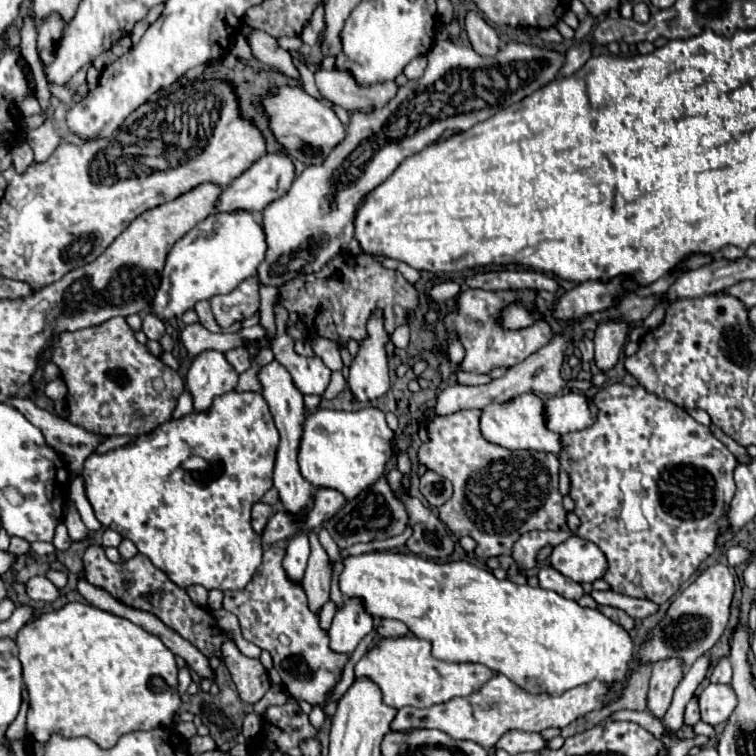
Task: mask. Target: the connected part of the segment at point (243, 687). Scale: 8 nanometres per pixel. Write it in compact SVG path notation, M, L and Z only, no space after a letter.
M222 643L222 657L236 683L236 689L246 703L258 703L270 689L268 671L262 667L260 659L252 659L240 653L236 643Z

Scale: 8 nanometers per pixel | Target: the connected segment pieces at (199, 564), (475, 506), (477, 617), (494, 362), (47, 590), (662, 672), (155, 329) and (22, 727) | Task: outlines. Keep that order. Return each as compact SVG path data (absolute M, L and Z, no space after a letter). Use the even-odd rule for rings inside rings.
M230 391L222 397L214 399L214 405L208 413L188 413L178 421L166 421L154 433L146 433L136 437L134 443L128 443L120 449L112 449L106 453L92 453L84 461L82 479L86 487L86 497L94 509L96 519L106 527L118 531L122 537L136 543L138 551L146 555L154 567L162 569L178 587L188 589L190 585L202 585L206 589L244 589L246 583L256 573L258 565L262 563L262 543L258 533L250 529L250 507L254 501L258 501L270 487L272 487L272 471L274 471L274 459L276 459L276 447L278 447L278 431L274 427L274 419L270 415L270 409L260 393L238 393Z
M478 409L454 413L450 417L434 417L428 425L430 441L422 443L418 451L418 463L452 481L454 495L450 497L450 501L446 501L446 505L440 507L440 519L456 537L472 537L476 541L476 555L482 559L490 559L498 555L508 555L514 541L524 531L566 527L566 511L562 507L562 495L558 491L558 457L544 451L508 451L500 445L488 443L480 435L478 417Z
M372 551L362 555L346 555L340 559L344 569L340 573L340 591L346 599L360 599L366 613L378 619L398 619L416 637L432 643L432 653L442 661L482 663L496 673L504 673L514 683L532 693L546 691L550 695L564 693L594 679L612 683L628 675L628 661L634 645L630 635L614 621L604 617L598 609L580 607L542 587L516 585L508 579L500 581L490 571L484 571L468 561L434 561L420 555Z
M468 289L458 297L458 309L450 313L444 323L448 331L456 331L460 343L466 349L466 357L460 363L462 371L472 373L490 373L496 367L512 367L522 363L526 357L542 349L552 341L552 329L546 321L538 321L532 327L518 329L518 331L504 331L498 325L500 311L514 301L522 301L528 307L534 305L534 291L482 291L482 289Z
M42 575L32 577L26 583L26 593L30 595L30 599L34 599L34 601L46 601L46 603L52 603L60 595L60 591L46 577L42 577Z
M660 661L652 667L650 689L648 689L648 713L656 719L662 719L670 707L672 693L682 679L682 663L680 661Z
M146 315L144 321L142 321L142 331L146 333L148 339L160 341L160 339L164 337L164 333L166 333L166 327L164 327L164 323L162 323L158 317L154 317L154 315Z
M28 699L22 701L20 710L16 719L8 727L5 737L10 740L19 740L25 737L26 735L26 716L29 708Z

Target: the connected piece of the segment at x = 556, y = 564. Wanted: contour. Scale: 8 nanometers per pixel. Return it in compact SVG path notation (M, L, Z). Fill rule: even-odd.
M576 535L556 545L550 561L556 571L578 583L592 583L594 579L600 579L606 571L604 553L594 543L584 541Z

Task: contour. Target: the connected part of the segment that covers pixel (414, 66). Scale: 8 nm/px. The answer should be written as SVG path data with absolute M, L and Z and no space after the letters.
M418 55L414 61L410 61L406 67L404 67L404 75L408 79L418 79L426 69L426 55Z

